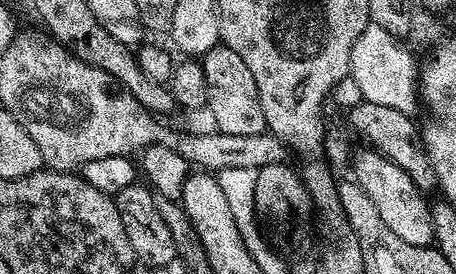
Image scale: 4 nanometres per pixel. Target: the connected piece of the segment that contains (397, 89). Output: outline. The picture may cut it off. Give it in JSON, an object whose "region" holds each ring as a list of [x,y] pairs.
{"region":[[[370,22],[354,46],[352,60],[350,61],[349,77],[354,78],[356,85],[363,92],[363,101],[372,104],[384,104],[388,108],[396,108],[396,112],[417,115],[420,110],[420,62],[414,59],[412,51],[399,39],[394,38],[390,32],[380,28],[380,24]]]}

